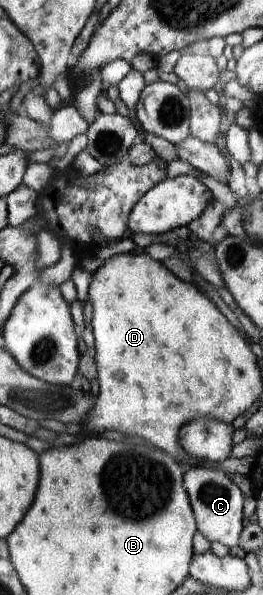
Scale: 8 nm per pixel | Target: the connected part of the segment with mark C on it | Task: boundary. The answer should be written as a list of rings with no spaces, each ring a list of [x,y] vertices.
[[[203,466],[185,467],[183,487],[187,492],[196,521],[196,528],[211,542],[219,542],[231,549],[239,543],[239,535],[246,522],[243,518],[243,492],[227,474]]]

